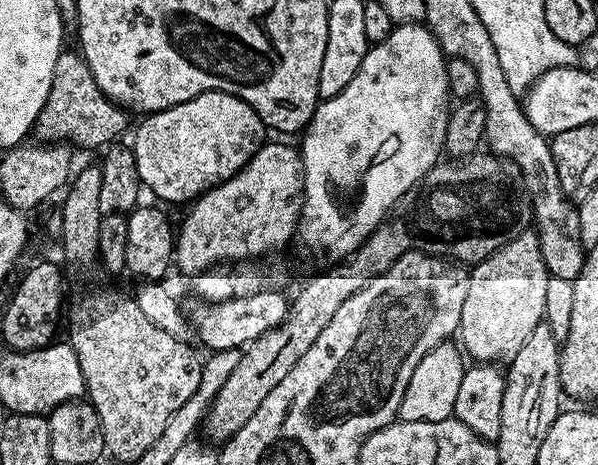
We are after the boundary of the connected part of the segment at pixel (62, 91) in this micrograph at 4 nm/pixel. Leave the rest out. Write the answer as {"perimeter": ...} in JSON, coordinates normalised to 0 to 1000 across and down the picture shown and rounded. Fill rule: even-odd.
{"perimeter":[[[112,105],[95,123],[95,140],[89,140],[89,183],[82,191],[82,209],[75,209],[75,226],[62,252],[55,290],[74,308],[102,308],[125,320],[172,320],[197,301],[192,297],[211,277],[212,254],[216,247],[207,232],[169,200],[137,116],[130,108]]]}

